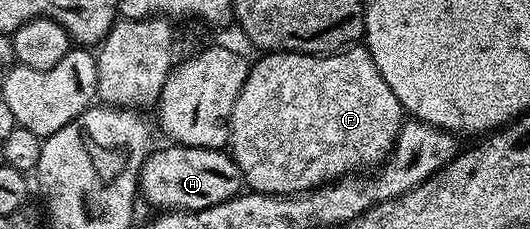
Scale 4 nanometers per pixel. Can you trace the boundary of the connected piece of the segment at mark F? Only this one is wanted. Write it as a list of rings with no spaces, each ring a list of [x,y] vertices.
[[[352,44],[338,52],[329,54],[296,54],[294,52],[267,52],[256,62],[250,63],[247,79],[237,96],[237,104],[233,104],[231,113],[229,153],[243,173],[243,181],[256,194],[300,194],[318,186],[326,186],[336,178],[346,178],[356,172],[367,172],[378,167],[395,147],[399,129],[403,127],[405,111],[403,105],[393,96],[393,88],[385,84],[385,76],[377,72],[377,64],[373,64],[373,56],[366,45]]]

